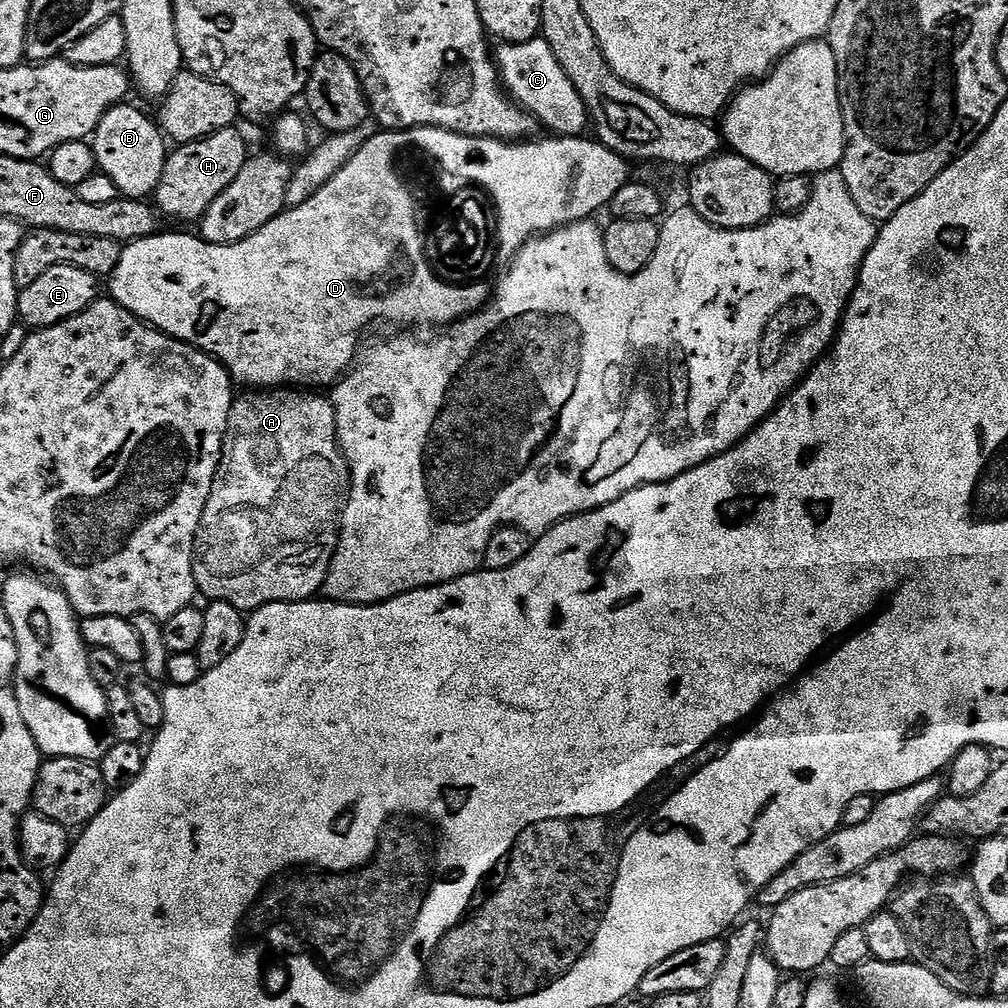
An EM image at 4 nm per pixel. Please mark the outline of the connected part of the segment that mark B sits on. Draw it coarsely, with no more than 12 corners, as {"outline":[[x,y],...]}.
{"outline":[[115,104],[92,133],[117,193],[155,193],[170,148],[159,123]]}

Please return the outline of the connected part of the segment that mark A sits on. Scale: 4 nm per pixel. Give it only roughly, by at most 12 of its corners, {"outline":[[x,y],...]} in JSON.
{"outline":[[312,390],[232,402],[201,597],[323,589],[350,473]]}

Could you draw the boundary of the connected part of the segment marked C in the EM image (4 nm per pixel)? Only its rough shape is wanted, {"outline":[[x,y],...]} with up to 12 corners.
{"outline":[[543,38],[494,52],[511,99],[557,137],[586,106]]}

